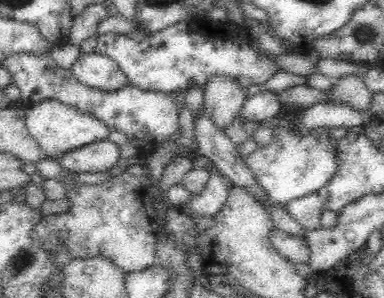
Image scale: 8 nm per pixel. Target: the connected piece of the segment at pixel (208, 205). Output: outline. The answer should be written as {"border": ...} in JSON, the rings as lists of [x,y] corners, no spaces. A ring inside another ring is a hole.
{"border":[[[215,169],[211,170],[209,181],[205,186],[205,189],[197,196],[193,196],[188,202],[188,207],[191,209],[191,213],[195,215],[215,215],[226,203],[226,200],[230,192],[230,181],[227,180],[225,175],[221,172],[215,172]]]}

